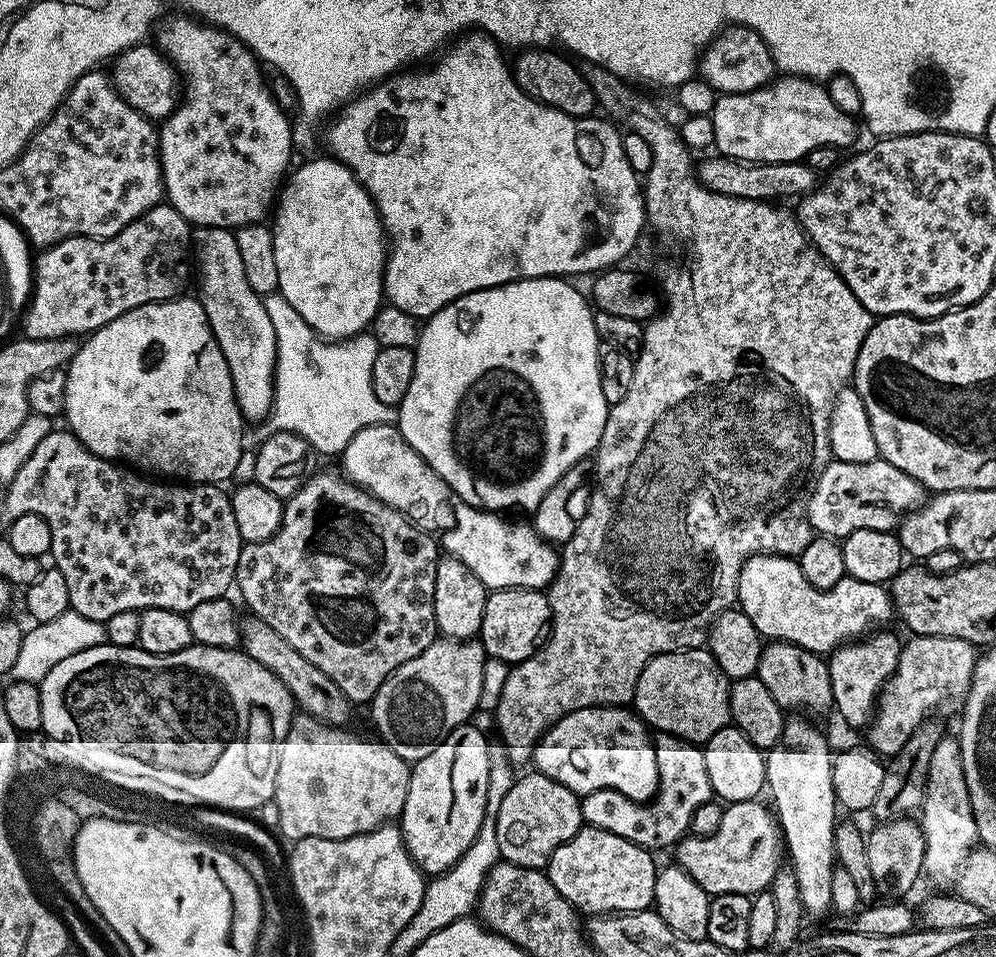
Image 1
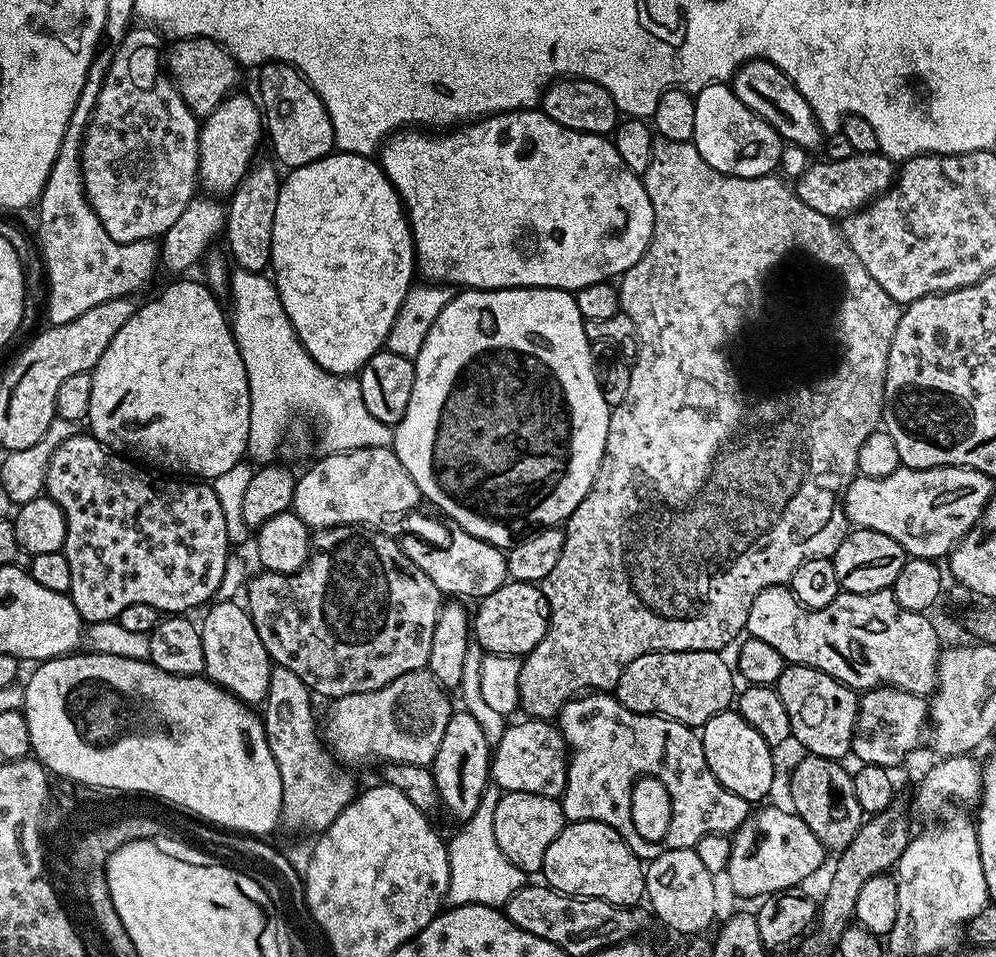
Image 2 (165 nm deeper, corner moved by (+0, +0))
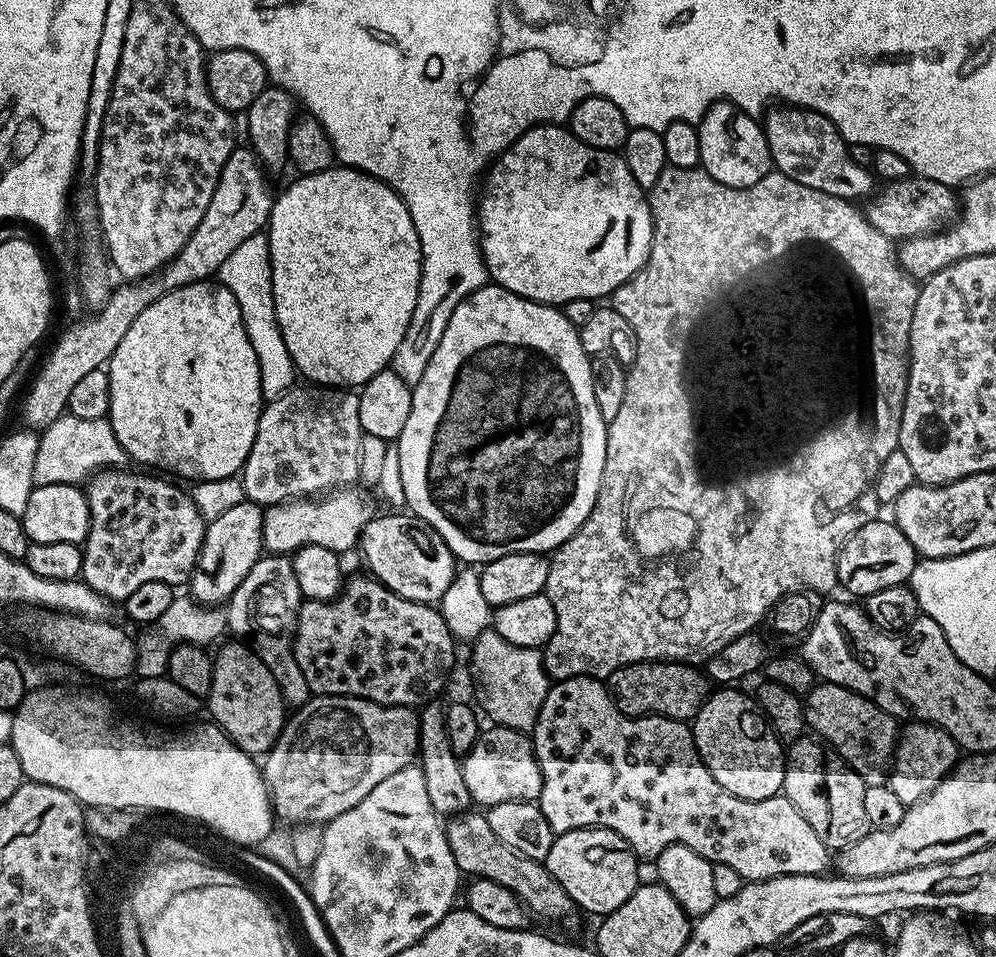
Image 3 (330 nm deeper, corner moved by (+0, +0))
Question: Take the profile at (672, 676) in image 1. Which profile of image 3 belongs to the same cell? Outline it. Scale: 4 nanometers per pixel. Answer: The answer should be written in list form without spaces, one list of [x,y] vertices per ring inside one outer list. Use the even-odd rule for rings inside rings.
[[[644,660],[640,664],[627,664],[625,668],[613,672],[610,691],[616,709],[627,716],[665,716],[668,720],[688,722],[703,706],[710,692],[710,684],[705,673],[691,663]]]

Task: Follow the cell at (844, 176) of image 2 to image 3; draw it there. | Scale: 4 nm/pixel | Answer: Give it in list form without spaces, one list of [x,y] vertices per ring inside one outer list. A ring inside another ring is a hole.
[[[909,174],[909,176],[901,180],[887,181],[883,187],[884,189],[880,193],[877,191],[867,201],[869,204],[868,209],[866,208],[866,215],[870,226],[874,226],[874,230],[878,230],[894,242],[901,241],[909,236],[922,236],[931,233],[945,223],[943,220],[951,212],[953,215],[953,189],[947,184],[934,182],[925,176],[919,177],[915,174]]]

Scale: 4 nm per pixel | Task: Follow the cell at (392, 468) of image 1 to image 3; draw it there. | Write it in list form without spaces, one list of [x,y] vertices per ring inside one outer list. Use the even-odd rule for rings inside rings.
[[[344,486],[329,491],[323,498],[297,498],[271,505],[264,513],[262,526],[264,552],[291,554],[306,544],[326,546],[337,554],[344,554],[347,548],[355,549],[360,542],[360,533],[370,519],[368,500],[359,491],[364,493],[359,487]]]

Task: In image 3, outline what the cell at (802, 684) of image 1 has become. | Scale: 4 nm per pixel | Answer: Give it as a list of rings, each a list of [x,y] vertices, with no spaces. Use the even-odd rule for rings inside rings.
[[[827,682],[813,683],[802,703],[804,722],[813,737],[819,738],[831,751],[849,761],[865,785],[885,783],[886,764],[880,759],[889,755],[898,736],[898,724],[893,717],[882,711],[873,700]]]

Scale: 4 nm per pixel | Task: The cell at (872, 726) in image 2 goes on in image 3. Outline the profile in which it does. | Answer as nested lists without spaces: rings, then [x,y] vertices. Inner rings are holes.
[[[908,722],[912,724],[903,725],[902,731],[899,733],[898,739],[894,744],[894,755],[890,760],[890,775],[887,777],[886,783],[888,787],[894,790],[894,794],[898,794],[898,798],[903,804],[915,804],[917,800],[924,799],[927,792],[932,791],[933,786],[939,780],[943,780],[958,763],[958,745],[956,740],[946,730],[942,730],[936,724],[927,722]]]

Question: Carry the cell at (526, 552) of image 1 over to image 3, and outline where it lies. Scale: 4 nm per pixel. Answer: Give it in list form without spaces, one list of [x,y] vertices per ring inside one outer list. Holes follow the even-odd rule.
[[[373,515],[360,533],[358,548],[364,551],[364,560],[379,583],[396,595],[419,604],[439,602],[442,594],[450,590],[458,571],[456,557],[442,542],[436,542],[431,552],[396,516]]]

